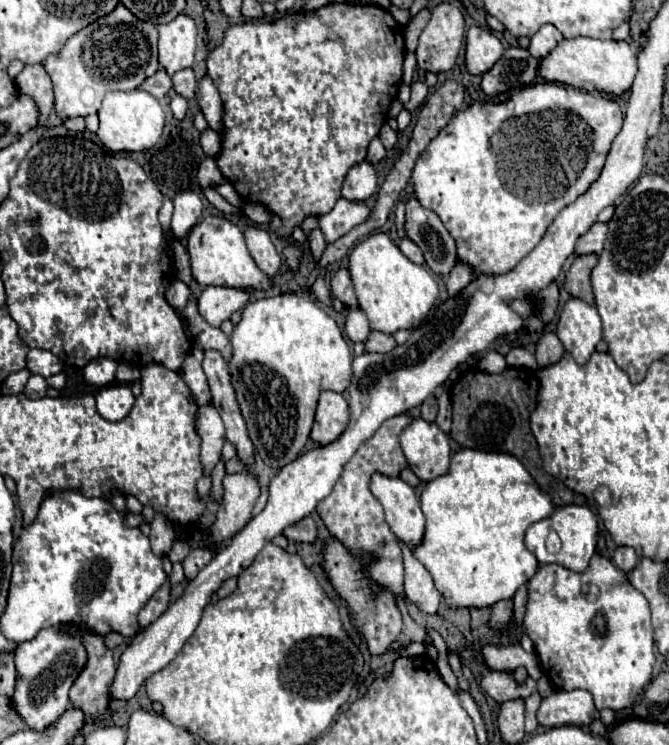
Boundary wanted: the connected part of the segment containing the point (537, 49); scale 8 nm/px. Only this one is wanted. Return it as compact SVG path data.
M545 24L545 26L531 38L529 52L531 52L533 58L543 58L543 56L549 54L561 40L563 40L563 34L561 34L553 24Z

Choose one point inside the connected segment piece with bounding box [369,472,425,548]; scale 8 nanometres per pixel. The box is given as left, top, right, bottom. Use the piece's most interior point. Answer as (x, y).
(401, 505)

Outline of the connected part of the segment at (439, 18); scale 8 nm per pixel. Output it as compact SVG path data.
M449 2L433 8L431 20L419 36L417 64L429 72L445 72L455 66L465 36L463 14Z

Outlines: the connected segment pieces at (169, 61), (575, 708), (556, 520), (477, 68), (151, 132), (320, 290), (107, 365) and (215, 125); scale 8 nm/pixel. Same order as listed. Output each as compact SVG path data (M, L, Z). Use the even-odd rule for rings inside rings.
M179 14L175 20L159 26L159 62L169 76L193 64L195 38L197 28L187 14Z
M557 690L541 702L537 720L541 726L555 728L565 724L589 726L599 718L599 710L593 704L593 696L585 690Z
M567 504L567 506L555 508L555 512L549 518L531 524L525 530L525 546L531 554L535 554L539 564L555 562L573 572L585 572L585 568L595 552L595 546L597 546L597 530L599 530L597 516L587 506ZM552 533L557 535L559 540L551 540L549 535Z
M477 26L467 30L465 60L467 60L467 70L471 74L485 74L489 68L493 68L493 64L501 56L503 56L503 44L493 32L481 30Z
M131 90L131 92L109 92L105 96L103 106L99 110L99 130L97 136L113 152L141 152L153 148L161 138L165 126L165 114L157 98L153 98L145 90Z
M321 275L316 278L311 290L316 295L318 300L325 303L328 306L332 305L330 290L328 286L326 286L326 282Z
M97 358L91 360L85 368L83 368L83 376L89 384L93 386L105 386L109 382L115 380L115 372L117 372L117 362L111 358Z
M205 76L199 82L199 90L197 90L197 102L201 106L201 112L205 114L209 128L221 132L223 128L223 104L221 104L221 96L217 86L213 84L213 80L209 76Z

